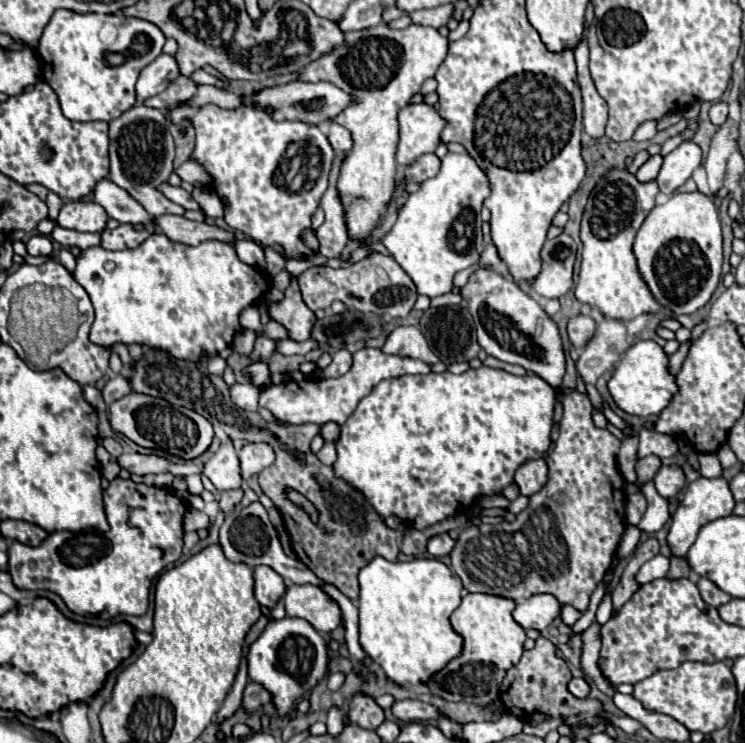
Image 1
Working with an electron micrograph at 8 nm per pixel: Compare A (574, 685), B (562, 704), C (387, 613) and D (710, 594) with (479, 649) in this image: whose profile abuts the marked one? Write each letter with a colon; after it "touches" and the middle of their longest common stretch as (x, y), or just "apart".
A: apart
B: touches (505, 674)
C: touches (455, 633)
D: apart

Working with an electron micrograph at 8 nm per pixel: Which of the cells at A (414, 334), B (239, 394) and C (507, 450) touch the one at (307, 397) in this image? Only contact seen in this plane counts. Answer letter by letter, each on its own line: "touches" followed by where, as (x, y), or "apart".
A: touches (405, 356)
B: touches (258, 397)
C: touches (377, 384)

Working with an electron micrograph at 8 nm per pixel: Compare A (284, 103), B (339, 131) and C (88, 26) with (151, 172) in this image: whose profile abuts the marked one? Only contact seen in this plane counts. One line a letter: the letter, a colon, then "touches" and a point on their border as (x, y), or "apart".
A: apart
B: apart
C: touches (123, 113)

